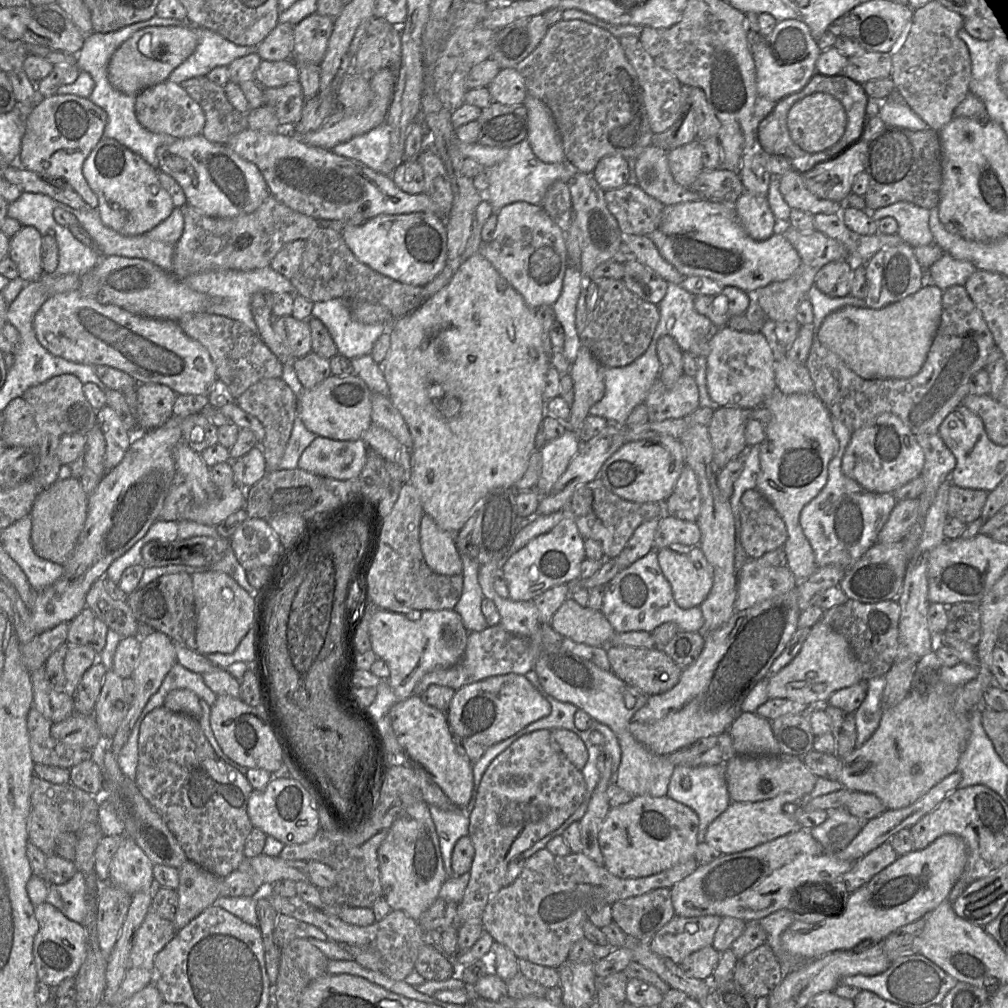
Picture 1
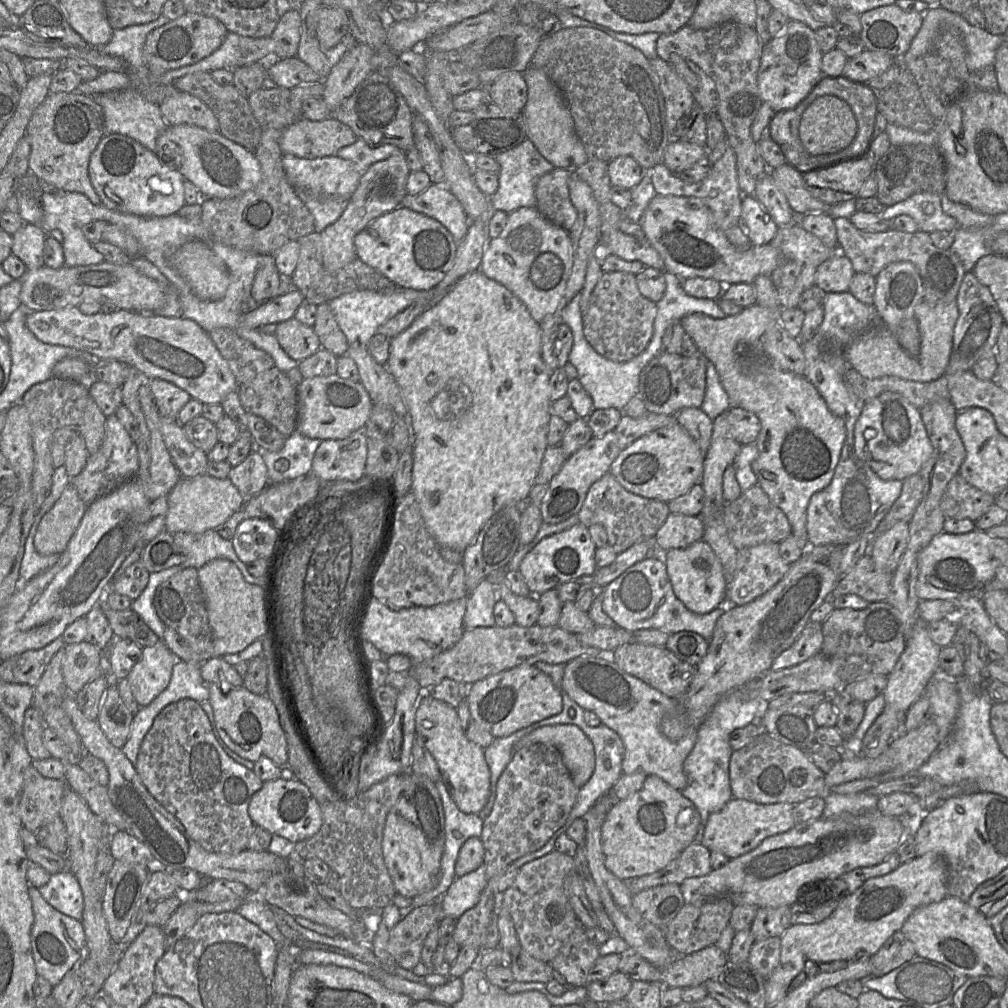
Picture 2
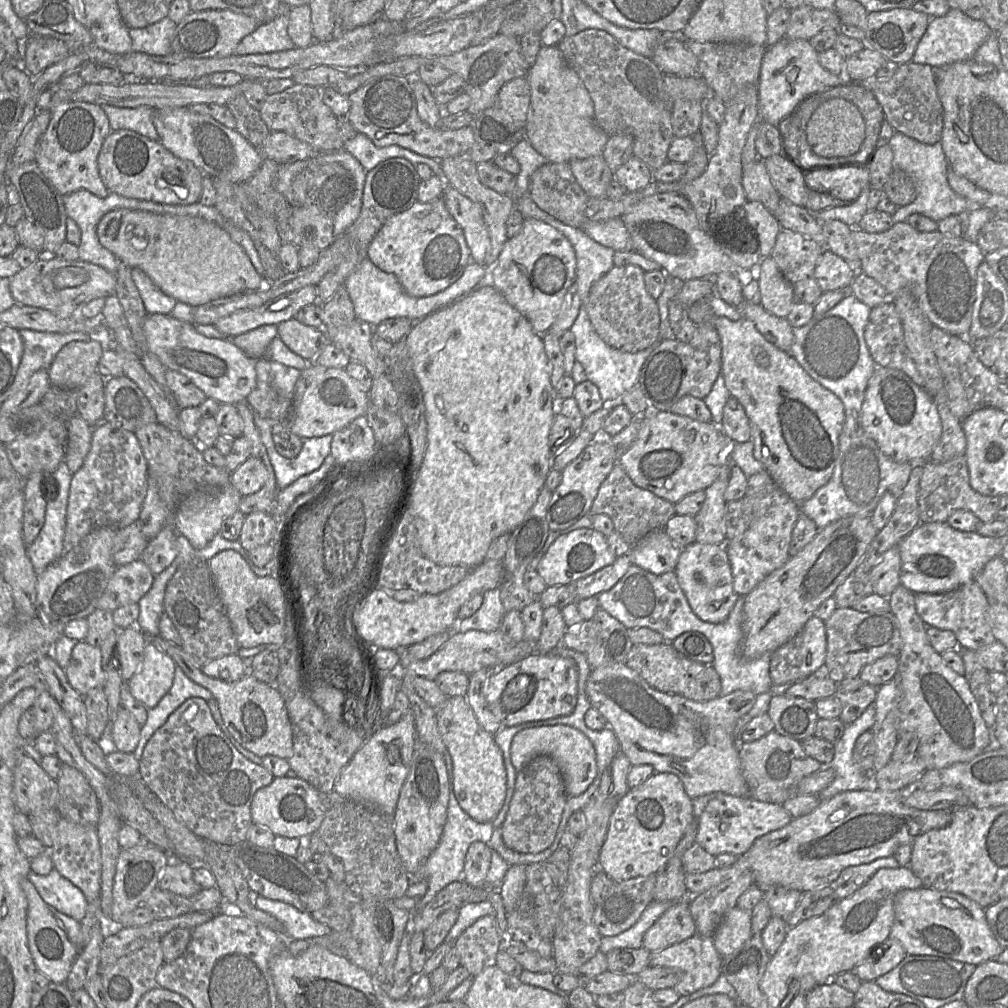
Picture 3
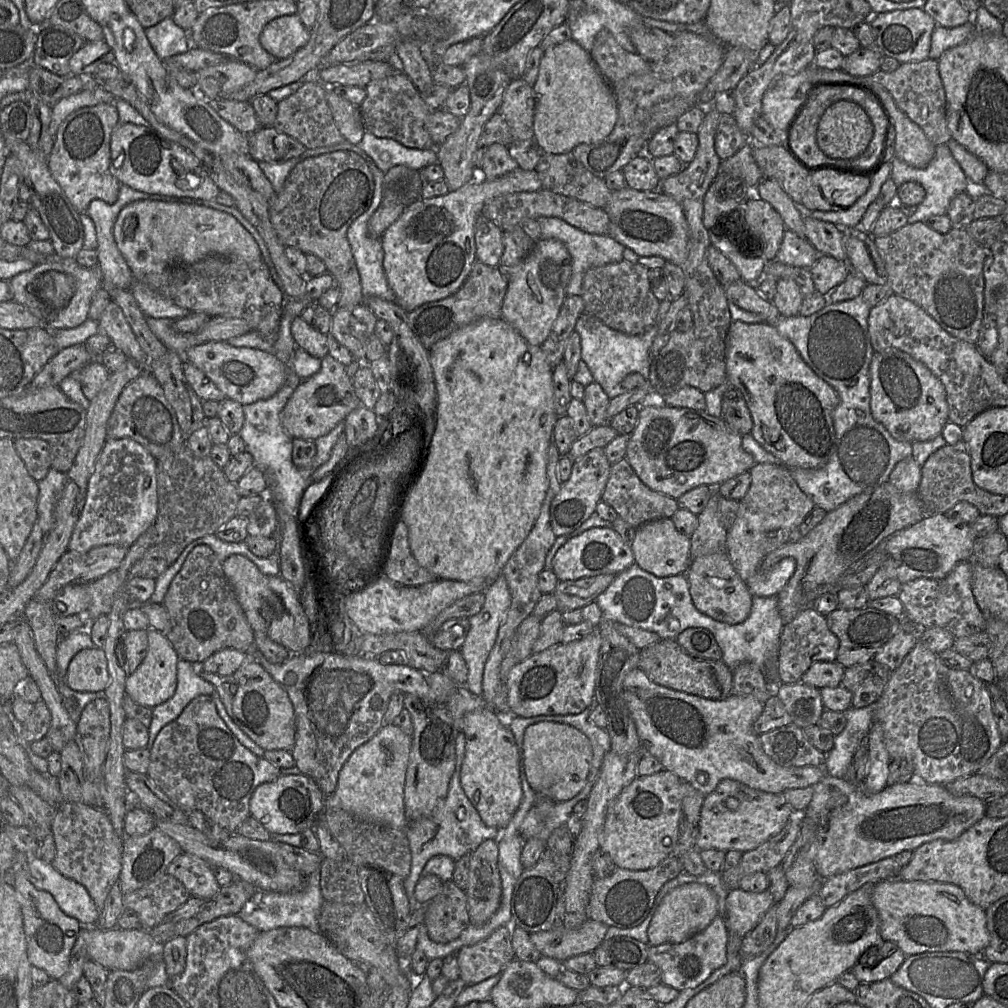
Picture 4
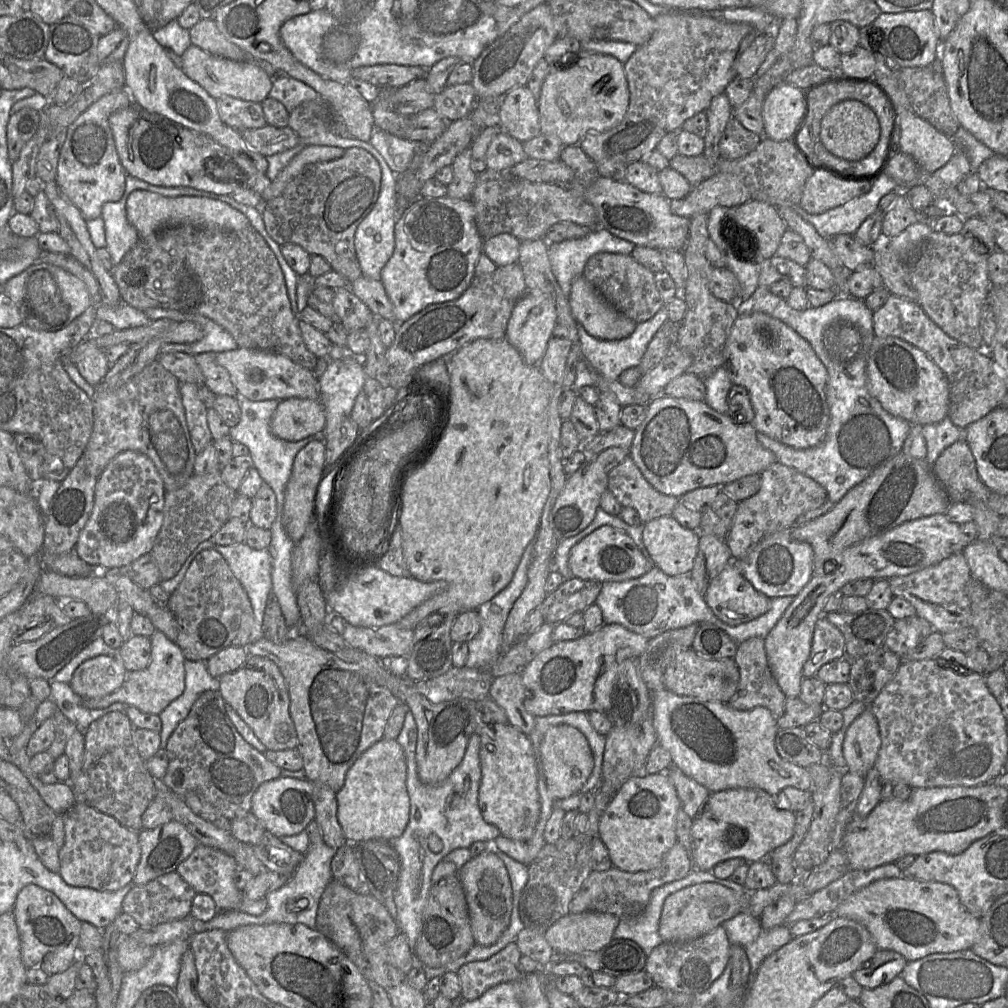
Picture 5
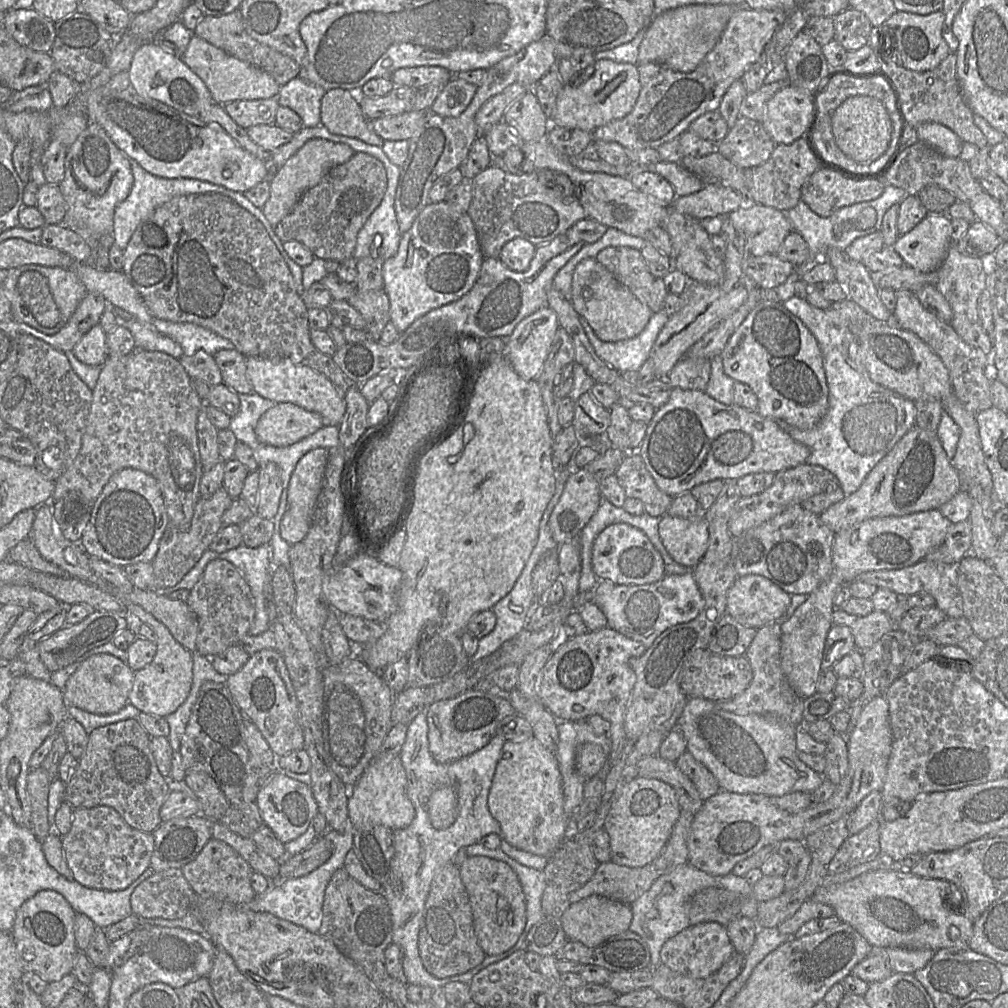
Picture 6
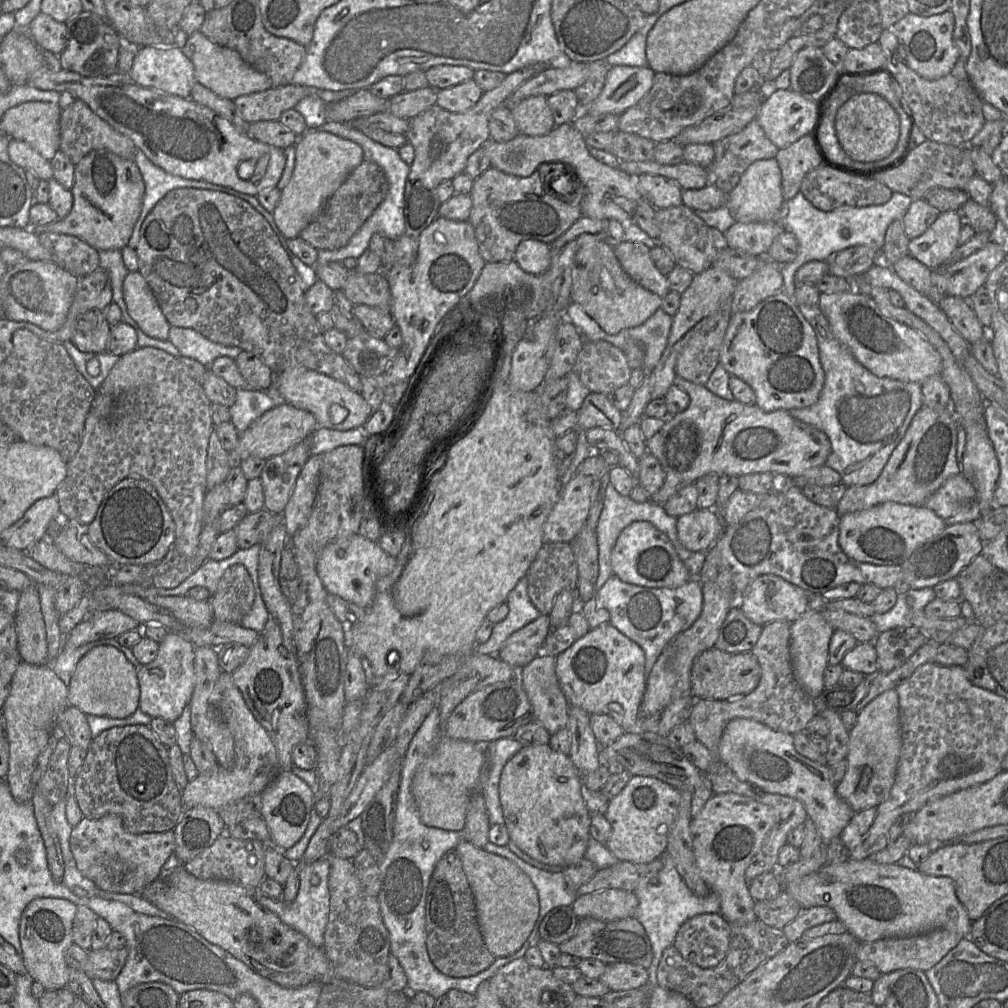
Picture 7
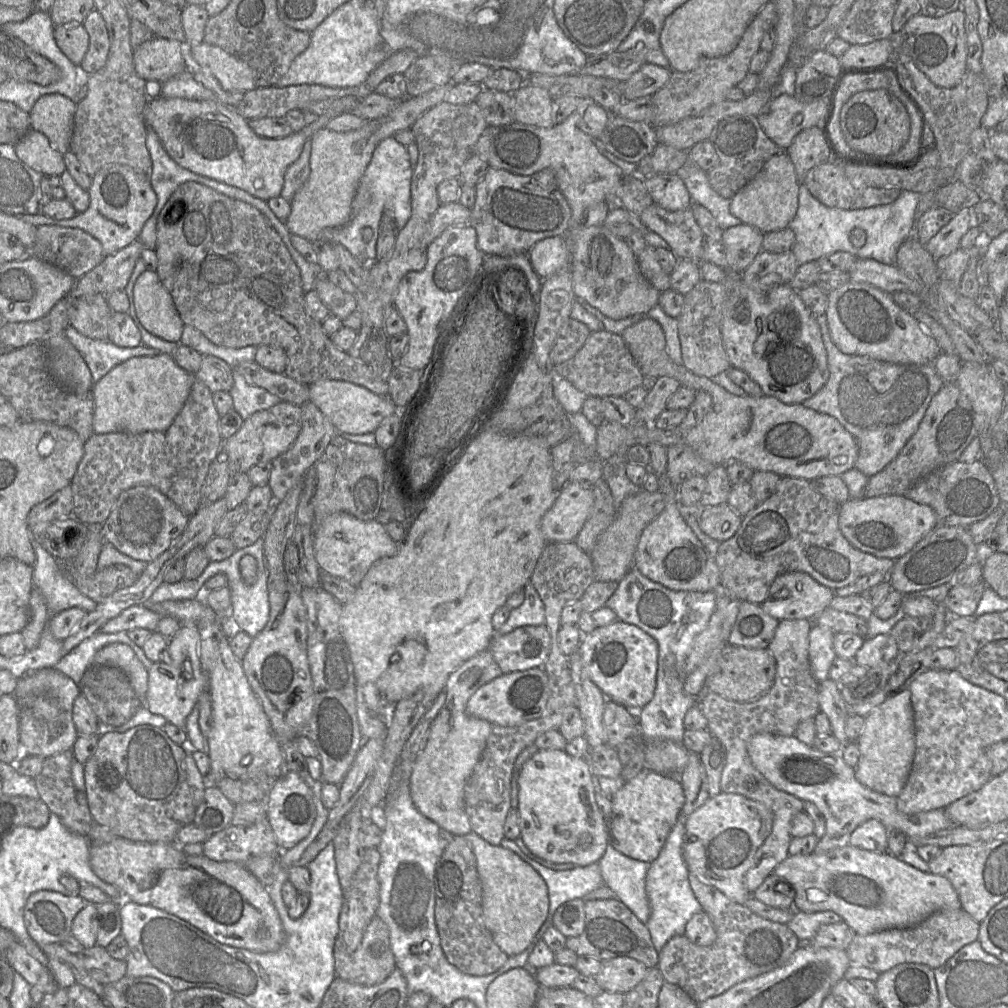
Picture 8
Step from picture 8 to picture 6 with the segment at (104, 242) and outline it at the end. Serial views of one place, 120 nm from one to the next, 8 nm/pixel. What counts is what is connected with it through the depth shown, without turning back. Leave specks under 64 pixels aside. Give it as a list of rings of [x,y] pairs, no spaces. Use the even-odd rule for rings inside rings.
[[[90,123],[67,148],[65,175],[59,184],[66,204],[66,216],[60,225],[65,225],[93,243],[112,234],[115,209],[129,196],[134,182],[130,160],[103,128]]]

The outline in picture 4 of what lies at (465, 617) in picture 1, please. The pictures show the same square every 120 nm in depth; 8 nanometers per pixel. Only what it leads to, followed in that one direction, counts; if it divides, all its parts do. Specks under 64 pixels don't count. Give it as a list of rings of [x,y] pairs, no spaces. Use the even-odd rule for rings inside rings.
[[[502,574],[499,575],[493,582],[491,582],[484,593],[486,597],[485,603],[478,614],[468,618],[470,629],[464,644],[460,648],[468,667],[468,678],[465,686],[472,694],[481,696],[483,692],[482,679],[484,667],[496,642],[499,627],[511,605],[510,591],[507,581]]]

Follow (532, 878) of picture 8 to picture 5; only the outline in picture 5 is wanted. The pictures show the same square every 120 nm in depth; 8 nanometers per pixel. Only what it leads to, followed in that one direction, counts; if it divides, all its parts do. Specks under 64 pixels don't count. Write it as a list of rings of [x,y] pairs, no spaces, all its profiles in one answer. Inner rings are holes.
[[[489,848],[465,863],[458,876],[464,889],[475,943],[491,946],[509,926],[512,914],[513,892],[505,864],[495,851]]]

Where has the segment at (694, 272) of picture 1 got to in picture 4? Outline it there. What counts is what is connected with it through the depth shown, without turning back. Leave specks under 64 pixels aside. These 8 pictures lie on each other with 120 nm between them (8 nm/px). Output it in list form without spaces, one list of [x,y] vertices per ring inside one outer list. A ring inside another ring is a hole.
[[[626,186],[612,191],[612,197],[603,209],[609,217],[608,235],[626,248],[639,256],[659,256],[681,267],[686,262],[689,253],[689,229],[683,210],[673,197],[660,190],[637,191]]]

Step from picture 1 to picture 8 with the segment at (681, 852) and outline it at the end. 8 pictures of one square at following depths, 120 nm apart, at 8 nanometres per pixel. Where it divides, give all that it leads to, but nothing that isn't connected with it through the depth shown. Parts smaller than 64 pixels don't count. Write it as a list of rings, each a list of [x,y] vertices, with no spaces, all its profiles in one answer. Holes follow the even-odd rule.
[[[643,769],[611,798],[611,813],[606,818],[609,845],[627,857],[652,864],[675,825],[684,801],[682,786],[675,778]]]

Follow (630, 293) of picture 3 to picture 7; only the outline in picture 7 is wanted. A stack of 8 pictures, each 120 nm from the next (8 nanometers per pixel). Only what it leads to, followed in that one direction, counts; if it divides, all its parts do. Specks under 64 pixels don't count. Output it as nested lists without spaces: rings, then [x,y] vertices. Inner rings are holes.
[[[621,242],[614,253],[624,271],[638,284],[664,298],[669,292],[667,276],[654,265],[650,248],[638,242]]]

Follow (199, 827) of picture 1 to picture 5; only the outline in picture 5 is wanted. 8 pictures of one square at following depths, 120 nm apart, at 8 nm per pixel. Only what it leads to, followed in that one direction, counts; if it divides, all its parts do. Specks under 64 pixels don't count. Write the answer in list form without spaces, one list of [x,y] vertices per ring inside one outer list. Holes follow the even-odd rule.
[[[216,690],[202,692],[187,717],[167,741],[168,766],[161,781],[176,795],[200,792],[225,818],[234,820],[251,812],[251,801],[258,787],[281,777],[281,768],[248,744],[226,712],[226,702]]]

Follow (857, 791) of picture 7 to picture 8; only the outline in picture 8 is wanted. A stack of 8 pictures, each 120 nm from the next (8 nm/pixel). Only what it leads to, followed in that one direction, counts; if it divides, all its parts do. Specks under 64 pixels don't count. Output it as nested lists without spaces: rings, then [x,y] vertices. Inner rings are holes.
[[[898,691],[874,707],[865,717],[863,731],[856,742],[860,751],[856,779],[873,791],[897,797],[909,777],[916,749],[911,691]]]

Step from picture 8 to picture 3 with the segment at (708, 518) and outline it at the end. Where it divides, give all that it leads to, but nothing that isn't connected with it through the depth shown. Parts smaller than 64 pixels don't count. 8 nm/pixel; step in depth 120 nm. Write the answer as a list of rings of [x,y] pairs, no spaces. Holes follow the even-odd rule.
[[[657,529],[638,541],[628,554],[633,564],[660,575],[675,570],[681,551],[664,529]]]

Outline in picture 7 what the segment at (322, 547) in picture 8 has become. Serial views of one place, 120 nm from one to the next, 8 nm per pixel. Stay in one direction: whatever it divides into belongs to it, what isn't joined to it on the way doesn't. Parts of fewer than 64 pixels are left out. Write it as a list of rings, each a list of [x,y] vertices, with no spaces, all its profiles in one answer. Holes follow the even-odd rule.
[[[357,533],[327,544],[318,557],[316,570],[328,593],[368,608],[373,602],[377,581],[390,574],[395,566],[396,558],[388,555],[378,542]]]

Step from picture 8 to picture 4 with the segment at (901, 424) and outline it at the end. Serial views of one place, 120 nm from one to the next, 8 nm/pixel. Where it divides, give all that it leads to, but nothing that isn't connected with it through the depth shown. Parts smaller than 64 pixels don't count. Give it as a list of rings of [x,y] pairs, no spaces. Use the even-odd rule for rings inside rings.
[[[861,296],[851,300],[830,303],[811,316],[796,315],[779,317],[774,326],[779,334],[789,340],[812,371],[829,384],[839,397],[839,404],[833,413],[835,432],[834,450],[821,467],[815,469],[789,469],[799,488],[811,498],[815,507],[830,512],[850,498],[873,489],[888,481],[891,471],[901,460],[911,457],[912,443],[895,439],[878,423],[870,410],[870,364],[874,355],[868,332],[868,318],[871,307]]]

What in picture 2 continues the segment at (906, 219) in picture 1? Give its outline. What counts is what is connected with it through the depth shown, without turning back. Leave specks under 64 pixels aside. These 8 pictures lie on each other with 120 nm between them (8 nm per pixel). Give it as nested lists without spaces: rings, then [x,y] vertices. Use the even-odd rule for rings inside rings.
[[[932,192],[916,193],[909,198],[888,206],[881,217],[892,220],[899,215],[908,215],[915,220],[918,231],[932,233],[935,231],[954,231],[957,220],[947,215],[941,206],[941,196]]]

